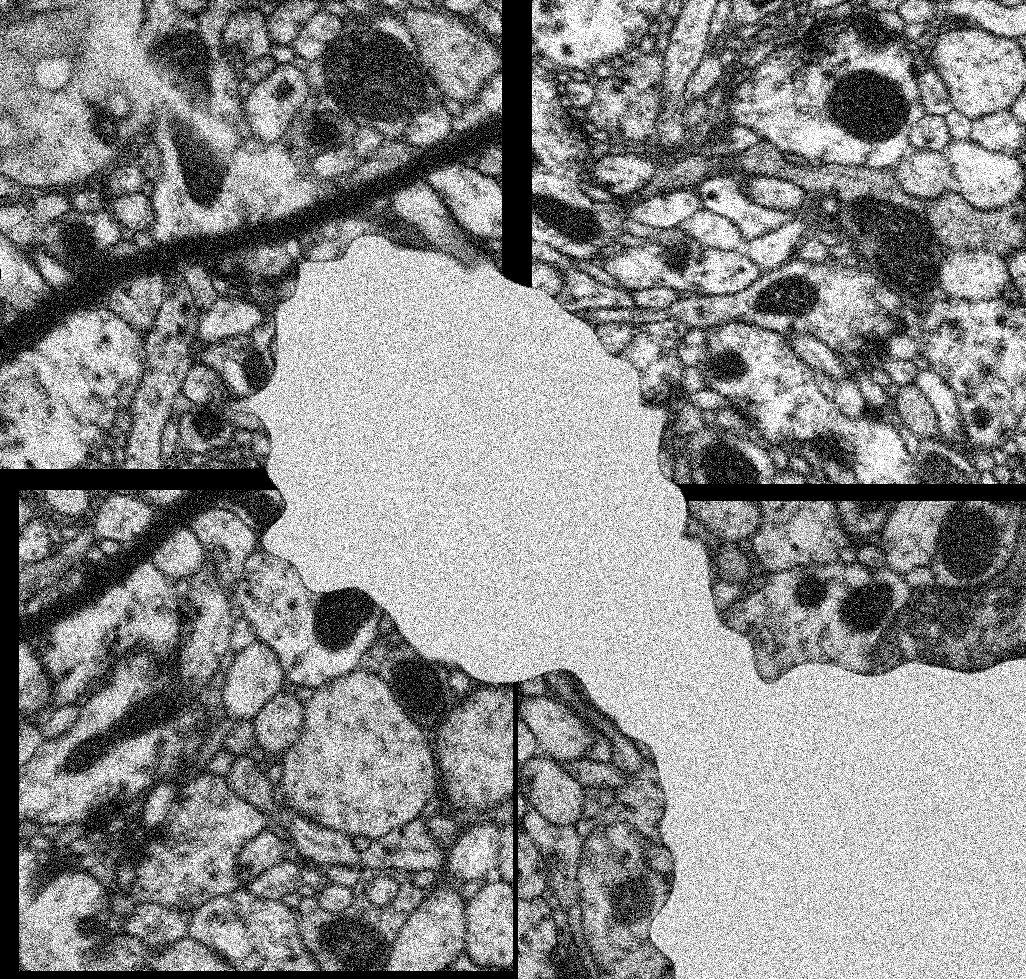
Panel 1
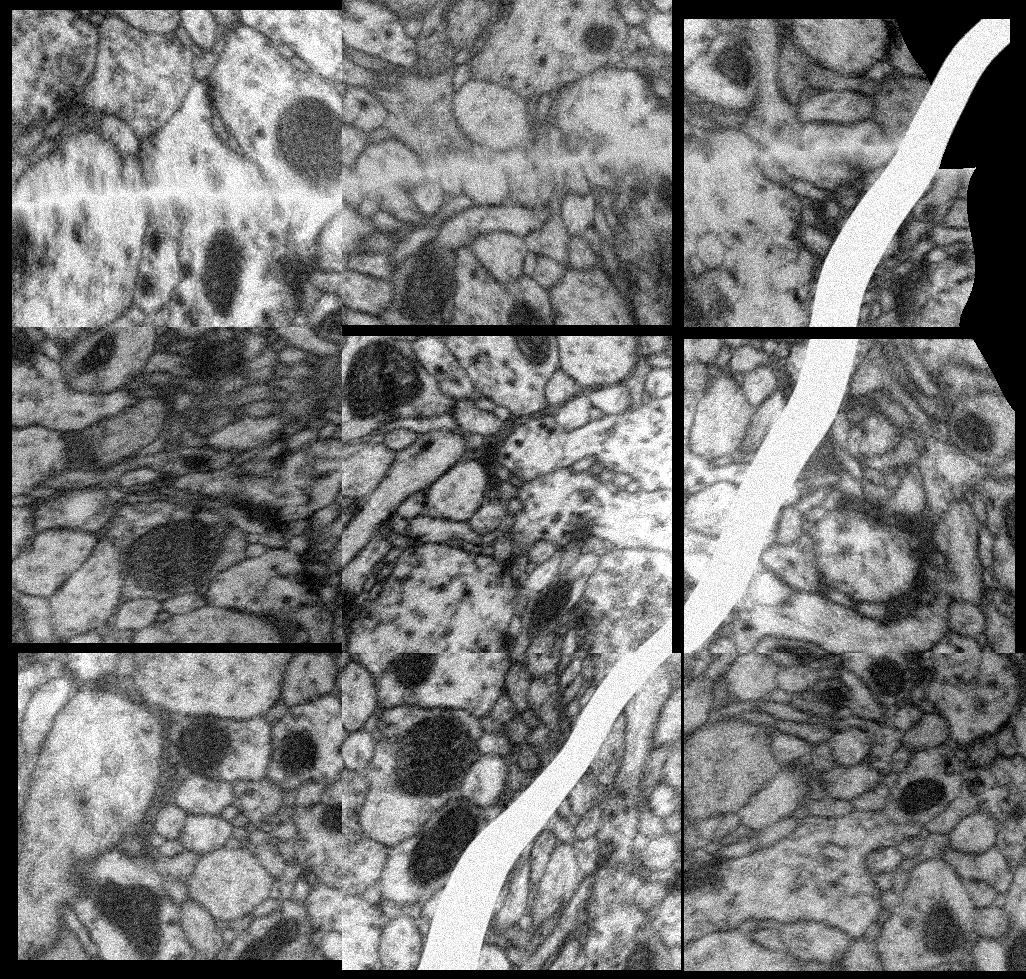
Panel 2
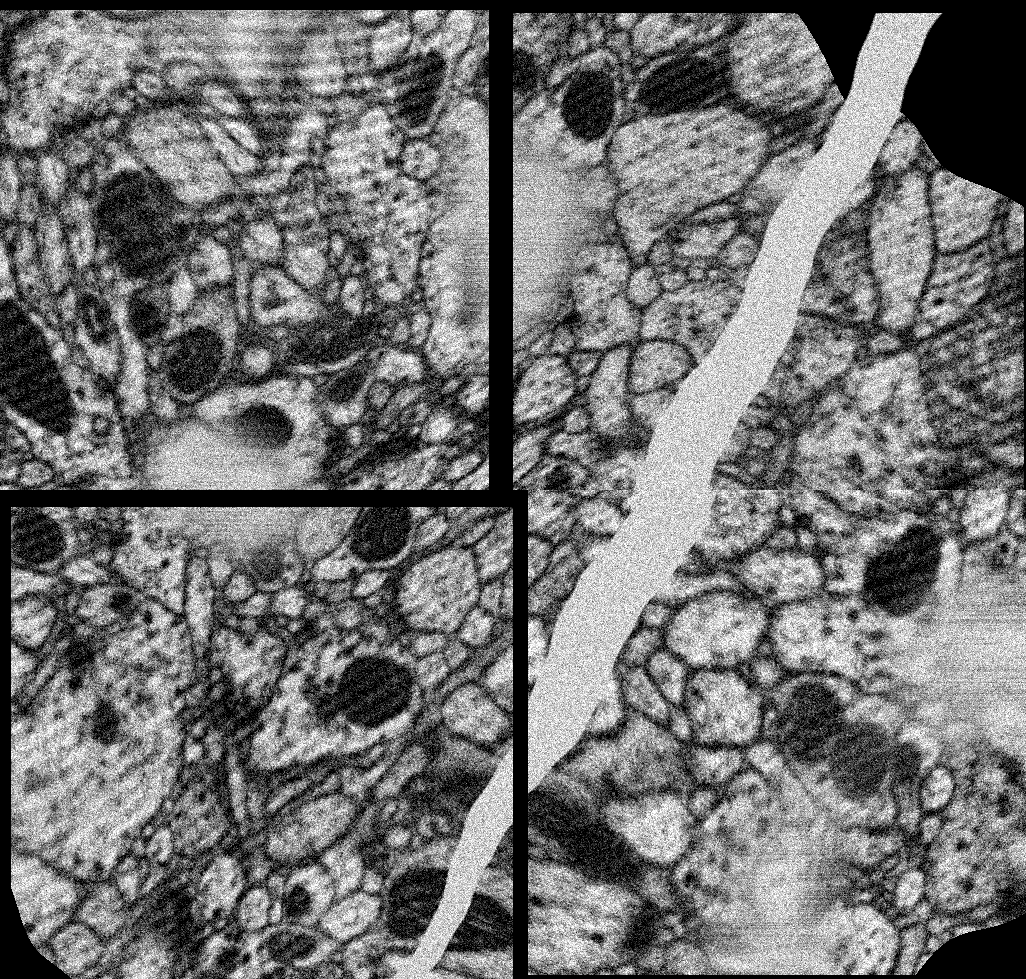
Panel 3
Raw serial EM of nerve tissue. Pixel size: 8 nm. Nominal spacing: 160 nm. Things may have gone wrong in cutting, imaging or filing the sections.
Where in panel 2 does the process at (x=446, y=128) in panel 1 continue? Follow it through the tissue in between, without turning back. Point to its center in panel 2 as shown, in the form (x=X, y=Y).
(x=749, y=679)

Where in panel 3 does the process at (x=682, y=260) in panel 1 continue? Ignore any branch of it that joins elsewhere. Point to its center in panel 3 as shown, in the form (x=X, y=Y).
(x=344, y=919)

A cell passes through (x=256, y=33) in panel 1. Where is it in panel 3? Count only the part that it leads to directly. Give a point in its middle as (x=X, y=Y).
(x=30, y=281)

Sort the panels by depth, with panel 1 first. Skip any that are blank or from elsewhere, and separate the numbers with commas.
1, 3, 2

